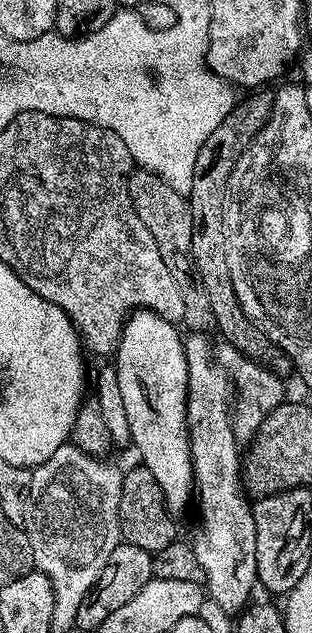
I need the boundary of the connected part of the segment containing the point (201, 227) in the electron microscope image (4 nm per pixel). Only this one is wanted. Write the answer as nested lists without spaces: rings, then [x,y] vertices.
[[[257,89],[246,95],[249,95],[246,99],[245,96],[238,98],[237,103],[231,109],[231,113],[227,113],[227,117],[223,117],[223,121],[217,126],[215,133],[211,133],[211,137],[207,137],[207,141],[203,141],[203,149],[199,149],[199,157],[195,157],[195,177],[191,181],[191,189],[187,196],[194,229],[193,236],[191,237],[193,266],[196,270],[197,278],[201,280],[203,289],[207,293],[207,301],[211,301],[213,322],[216,330],[221,330],[220,338],[224,342],[235,345],[235,349],[239,349],[239,353],[243,353],[243,357],[263,365],[271,373],[288,377],[289,374],[291,376],[294,374],[293,362],[289,360],[287,353],[283,353],[283,349],[279,349],[279,345],[275,345],[269,340],[267,333],[263,333],[261,327],[255,326],[250,321],[247,313],[243,313],[243,309],[239,305],[239,297],[235,297],[235,285],[231,285],[231,269],[227,265],[229,244],[225,233],[225,209],[229,193],[229,178],[239,161],[239,157],[243,157],[243,153],[249,148],[251,141],[259,133],[259,129],[263,129],[263,125],[267,125],[267,121],[271,117],[271,109],[273,108],[272,90]]]

